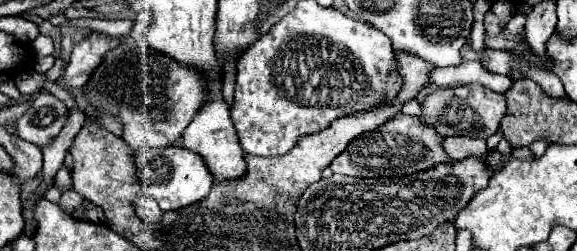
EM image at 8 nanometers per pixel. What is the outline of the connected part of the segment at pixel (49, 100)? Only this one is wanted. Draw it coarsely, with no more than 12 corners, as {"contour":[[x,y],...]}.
{"contour":[[38,92],[16,122],[18,136],[40,148],[66,126],[68,108]]}

